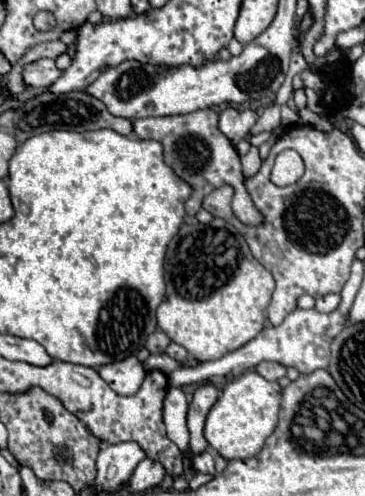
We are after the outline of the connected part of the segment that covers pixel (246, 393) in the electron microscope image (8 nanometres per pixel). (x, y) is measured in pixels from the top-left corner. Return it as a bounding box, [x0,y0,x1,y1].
[204,371,280,461]

